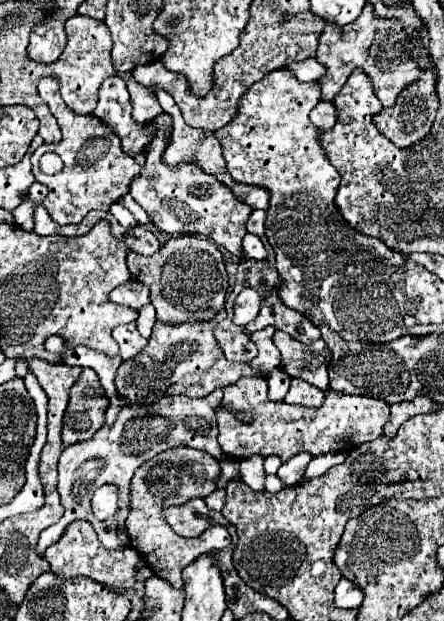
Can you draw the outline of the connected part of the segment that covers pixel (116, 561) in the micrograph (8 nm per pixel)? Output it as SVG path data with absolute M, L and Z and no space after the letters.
M73 521L67 531L63 533L63 537L53 543L51 547L45 549L45 555L47 563L51 565L53 573L61 575L61 577L77 577L77 575L85 575L85 577L91 577L107 587L113 587L113 589L129 589L137 583L135 579L135 571L137 571L137 565L139 565L139 553L129 547L129 549L105 549L95 533L95 529L89 525L89 521Z

